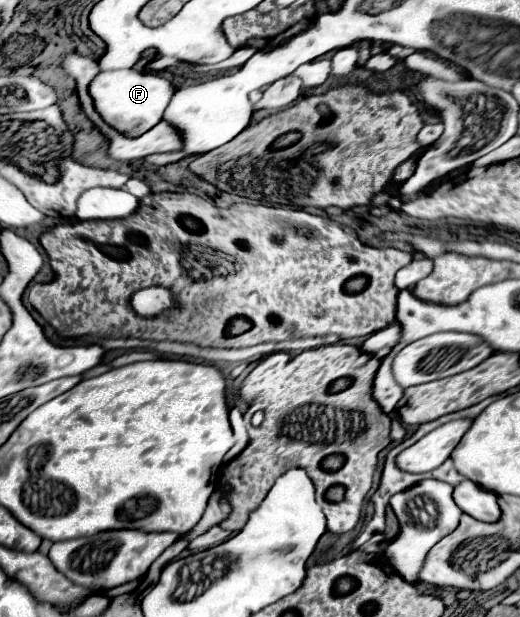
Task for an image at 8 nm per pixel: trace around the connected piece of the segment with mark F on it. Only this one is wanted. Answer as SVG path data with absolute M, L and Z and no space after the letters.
M134 69L102 71L92 81L92 97L96 99L96 111L104 115L104 121L124 135L142 135L152 129L164 115L170 99L176 93L176 85L158 73L138 73Z

